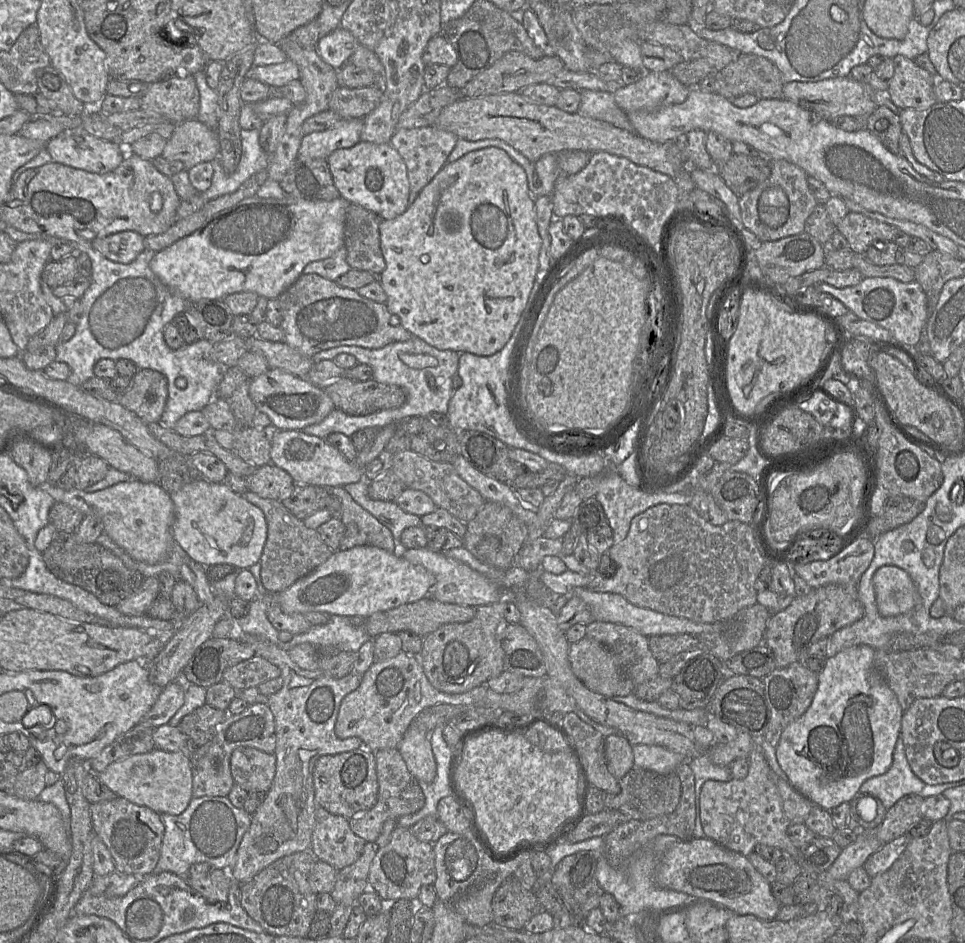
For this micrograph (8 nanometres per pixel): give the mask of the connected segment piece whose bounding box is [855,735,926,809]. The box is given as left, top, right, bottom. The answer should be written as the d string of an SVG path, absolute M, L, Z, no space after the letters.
M899 735L894 752L893 761L889 770L878 776L867 779L860 787L859 792L855 795L856 799L873 797L879 799L886 809L892 807L899 799L908 794L920 794L926 784L918 778L912 771L905 754L905 747L902 736Z

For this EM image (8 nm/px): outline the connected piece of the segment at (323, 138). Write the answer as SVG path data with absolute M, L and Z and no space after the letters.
M364 118L342 119L325 131L303 136L297 159L327 159L334 151L360 142Z

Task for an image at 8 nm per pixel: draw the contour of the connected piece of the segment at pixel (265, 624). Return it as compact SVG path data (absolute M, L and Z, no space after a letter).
M258 596L250 602L249 612L237 621L237 627L243 634L263 636L278 645L279 631L271 624L266 613L264 596Z

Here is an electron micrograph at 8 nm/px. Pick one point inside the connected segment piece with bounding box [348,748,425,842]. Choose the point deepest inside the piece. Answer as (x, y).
(399, 795)

